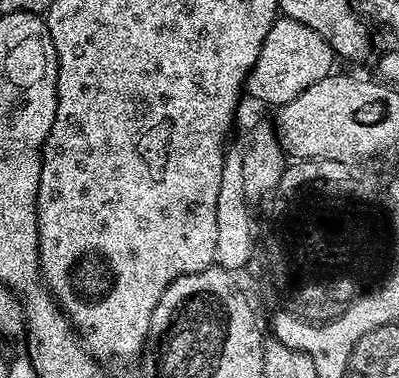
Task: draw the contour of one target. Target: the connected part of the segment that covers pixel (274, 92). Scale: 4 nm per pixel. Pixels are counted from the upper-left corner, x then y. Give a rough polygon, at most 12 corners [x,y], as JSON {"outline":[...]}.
{"outline":[[278,18],[247,95],[290,103],[334,72],[333,50],[302,22]]}

